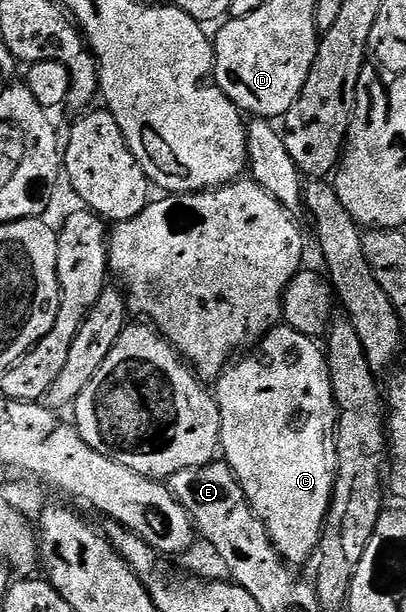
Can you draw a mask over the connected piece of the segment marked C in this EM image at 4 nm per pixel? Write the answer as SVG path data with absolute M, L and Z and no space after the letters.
M281 323L267 333L251 352L241 356L235 363L229 364L214 385L214 396L220 408L219 452L222 454L223 460L227 461L228 466L234 471L255 514L264 522L275 549L282 554L285 561L292 565L299 565L298 563L304 562L309 556L310 559L317 552L325 515L328 513L328 505L332 497L333 483L336 482L336 419L338 416L336 400L330 383L328 358L325 350L321 346L319 349L316 344L317 342L313 338L294 331L286 323Z

